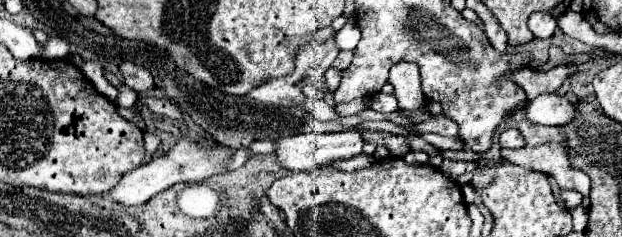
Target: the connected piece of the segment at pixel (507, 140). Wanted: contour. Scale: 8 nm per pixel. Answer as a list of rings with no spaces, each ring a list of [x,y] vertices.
[[[508,127],[500,133],[500,147],[502,149],[516,149],[516,147],[522,147],[522,145],[524,145],[524,139],[522,139],[518,129]]]

